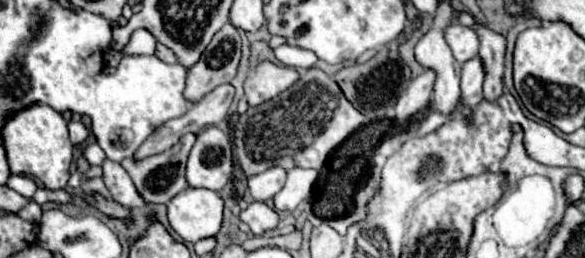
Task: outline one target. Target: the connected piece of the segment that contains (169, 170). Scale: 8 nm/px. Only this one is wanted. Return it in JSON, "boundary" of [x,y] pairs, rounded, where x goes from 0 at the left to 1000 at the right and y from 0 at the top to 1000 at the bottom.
{"boundary":[[[321,516],[297,570],[284,578],[277,601],[256,601],[256,616],[219,609],[209,624],[209,647],[219,663],[236,748],[243,756],[243,771],[250,787],[280,787],[284,795],[301,748],[308,748],[321,717],[315,671],[318,671],[318,616],[321,616],[321,593],[325,593],[332,547],[335,547],[335,523]]]}

